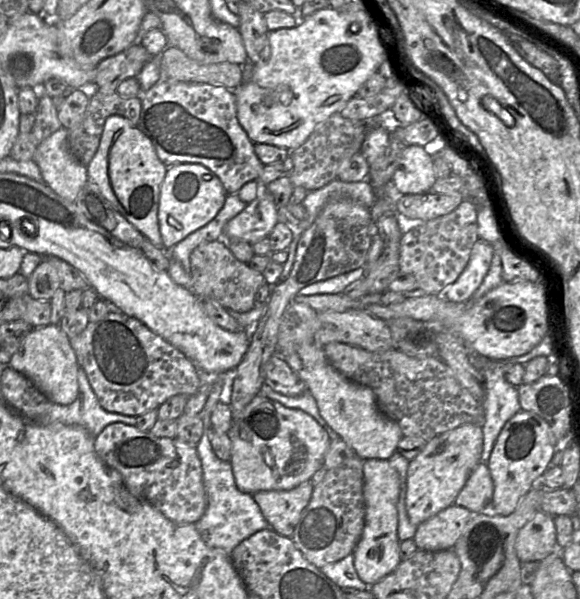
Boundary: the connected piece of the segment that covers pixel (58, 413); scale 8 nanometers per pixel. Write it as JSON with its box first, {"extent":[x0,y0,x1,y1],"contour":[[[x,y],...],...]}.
{"extent":[40,365,136,436],"contour":[[[78,365],[78,397],[69,405],[60,405],[47,401],[46,417],[40,417],[44,424],[61,423],[79,425],[92,436],[97,436],[112,423],[136,425],[136,416],[127,416],[106,411],[99,403],[87,377],[85,370]]]}

